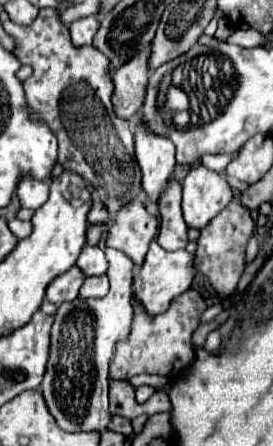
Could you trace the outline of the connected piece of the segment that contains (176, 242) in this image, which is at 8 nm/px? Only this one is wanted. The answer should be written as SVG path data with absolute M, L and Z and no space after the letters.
M169 180L167 188L163 190L163 196L157 200L161 226L157 242L165 250L179 250L187 246L187 224L181 216L181 182Z

